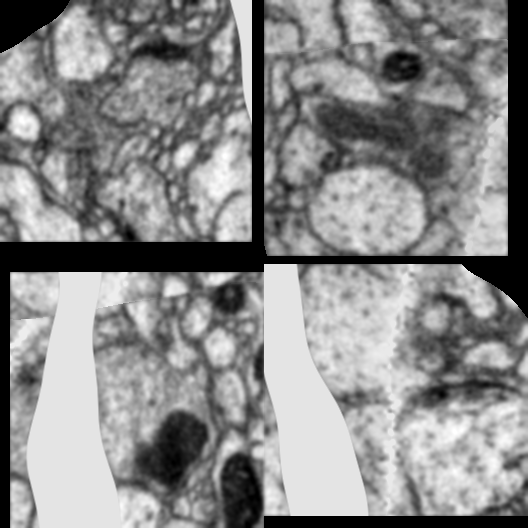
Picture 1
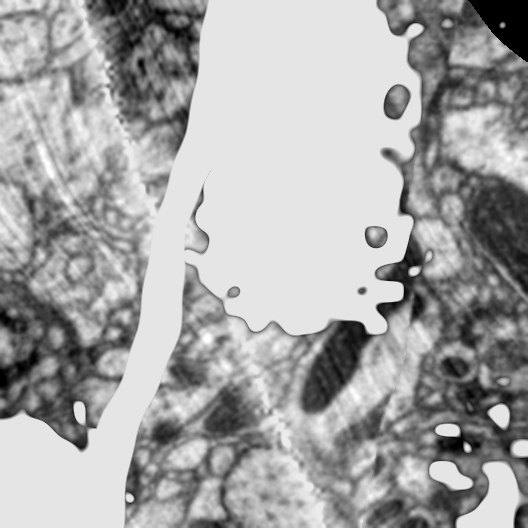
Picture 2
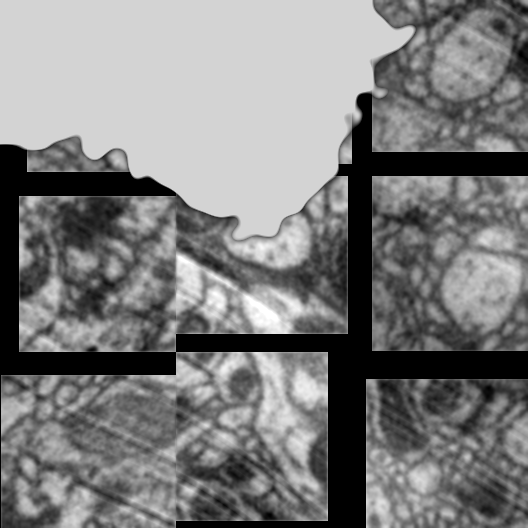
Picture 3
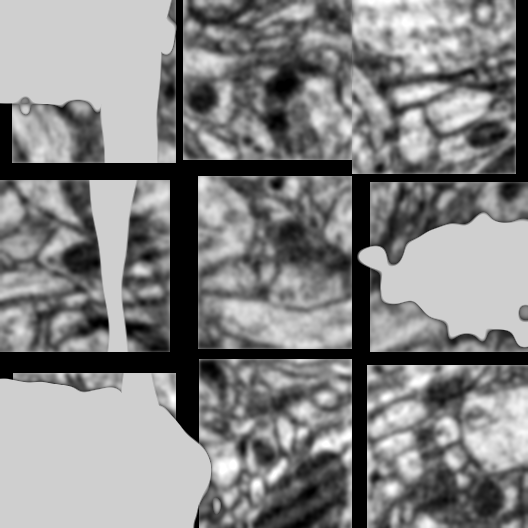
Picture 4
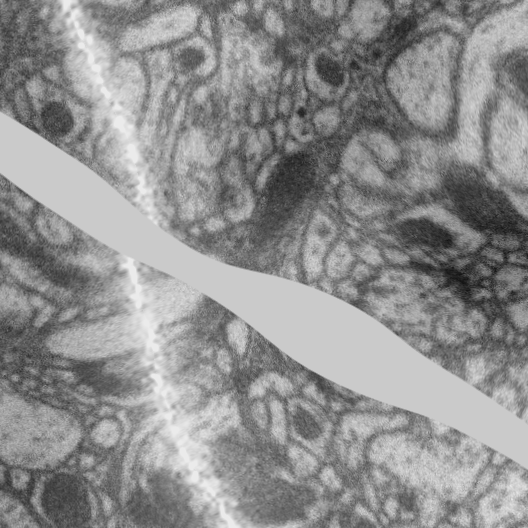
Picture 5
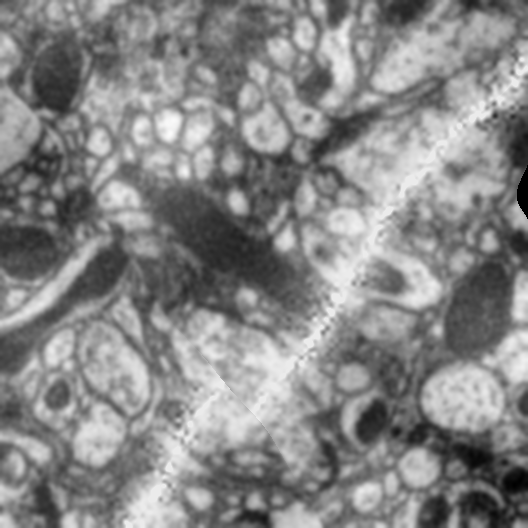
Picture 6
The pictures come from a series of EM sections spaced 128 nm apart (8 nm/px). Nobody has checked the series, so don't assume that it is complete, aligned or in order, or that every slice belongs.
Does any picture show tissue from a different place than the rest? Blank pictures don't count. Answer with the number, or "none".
1

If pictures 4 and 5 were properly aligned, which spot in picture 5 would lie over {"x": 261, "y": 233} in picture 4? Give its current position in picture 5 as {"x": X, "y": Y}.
{"x": 323, "y": 173}

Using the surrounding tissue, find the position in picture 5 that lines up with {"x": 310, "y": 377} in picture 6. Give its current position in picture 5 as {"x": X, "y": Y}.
{"x": 296, "y": 138}

